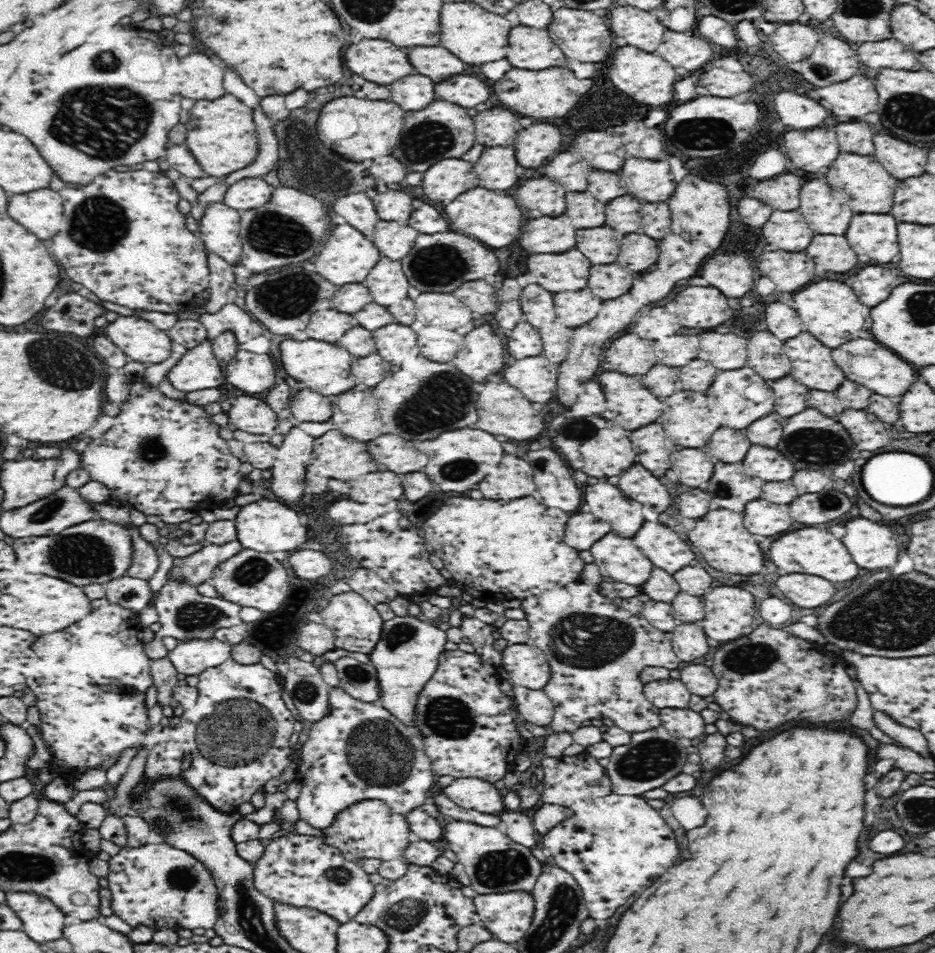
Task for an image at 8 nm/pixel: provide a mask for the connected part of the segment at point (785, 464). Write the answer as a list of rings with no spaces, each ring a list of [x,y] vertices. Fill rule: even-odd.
[[[752,444],[744,458],[744,468],[748,476],[761,478],[767,482],[782,482],[790,480],[796,472],[796,467],[774,448],[764,448]]]

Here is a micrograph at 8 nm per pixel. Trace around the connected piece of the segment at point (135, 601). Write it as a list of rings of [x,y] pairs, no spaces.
[[[127,574],[110,580],[104,585],[106,598],[112,604],[119,604],[138,613],[150,601],[152,591],[147,580],[132,578]]]

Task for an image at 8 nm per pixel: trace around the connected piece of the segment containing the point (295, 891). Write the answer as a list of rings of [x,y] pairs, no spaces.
[[[279,833],[253,865],[254,884],[262,894],[286,904],[315,908],[341,924],[352,921],[375,891],[368,873],[357,862],[346,859],[336,847],[316,836]]]

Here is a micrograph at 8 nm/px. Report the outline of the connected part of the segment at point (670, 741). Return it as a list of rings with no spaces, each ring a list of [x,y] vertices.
[[[662,725],[644,732],[630,733],[626,744],[613,747],[605,767],[614,793],[639,796],[648,790],[661,788],[668,780],[682,773],[688,759],[689,739],[678,738]]]

